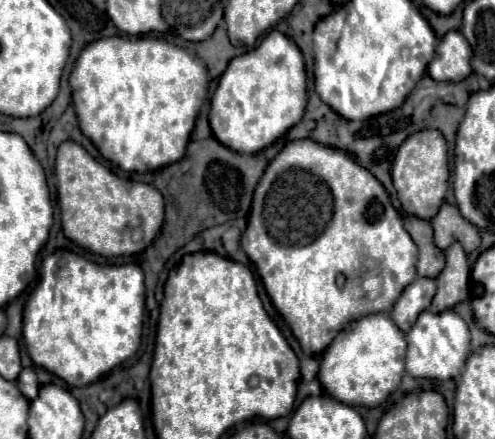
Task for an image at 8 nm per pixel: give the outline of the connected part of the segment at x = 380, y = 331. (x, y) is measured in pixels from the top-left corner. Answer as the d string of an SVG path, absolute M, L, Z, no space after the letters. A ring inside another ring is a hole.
M384 312L368 314L348 322L344 330L326 348L318 380L322 388L338 402L350 406L378 406L400 384L404 376L406 340L404 332Z

